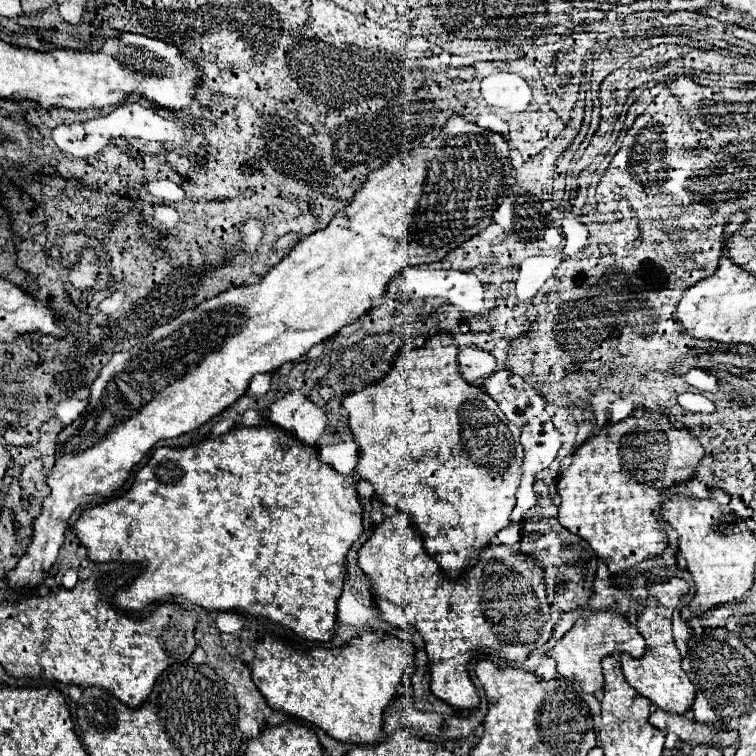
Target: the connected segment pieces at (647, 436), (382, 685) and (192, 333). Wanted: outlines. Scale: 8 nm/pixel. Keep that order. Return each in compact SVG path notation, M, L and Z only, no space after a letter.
M645 415L639 419L627 417L619 423L609 423L573 453L571 465L563 471L557 483L557 491L561 495L557 521L571 533L585 539L609 567L611 575L619 575L643 561L655 559L667 547L665 523L661 519L663 493L669 487L691 481L703 455L705 451L701 443L689 431L675 427L663 415Z
M383 631L361 633L359 637L351 639L349 645L337 649L317 647L317 657L313 653L301 653L295 647L268 634L261 641L251 643L251 647L255 652L255 661L251 663L251 677L271 709L305 719L321 727L335 741L351 745L369 745L381 741L383 711L393 701L401 677L404 674L412 675L415 671L414 645Z
M453 115L431 143L431 147L417 147L391 157L389 163L373 171L355 193L355 199L345 209L337 211L325 229L301 239L259 283L219 293L199 307L181 313L167 325L157 327L151 339L111 357L91 385L87 409L59 433L57 459L47 475L51 493L43 501L41 515L33 521L33 539L25 555L13 571L5 573L7 589L39 585L59 557L59 549L65 541L63 533L73 511L95 497L109 497L113 491L121 489L131 469L157 441L195 431L245 395L253 375L271 373L283 363L297 361L313 345L337 335L343 325L355 323L375 305L399 271L441 261L457 245L493 223L493 213L507 195L505 183L513 171L507 139L465 121L461 115Z

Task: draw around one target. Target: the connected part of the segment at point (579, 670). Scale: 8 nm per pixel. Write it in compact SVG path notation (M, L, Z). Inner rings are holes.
M605 611L605 613L589 613L581 617L565 635L563 639L549 651L549 657L557 661L557 673L559 677L577 683L583 693L595 695L597 691L603 689L601 683L601 661L603 657L609 655L623 655L629 653L635 659L645 653L645 639L633 627L623 615L615 611Z

